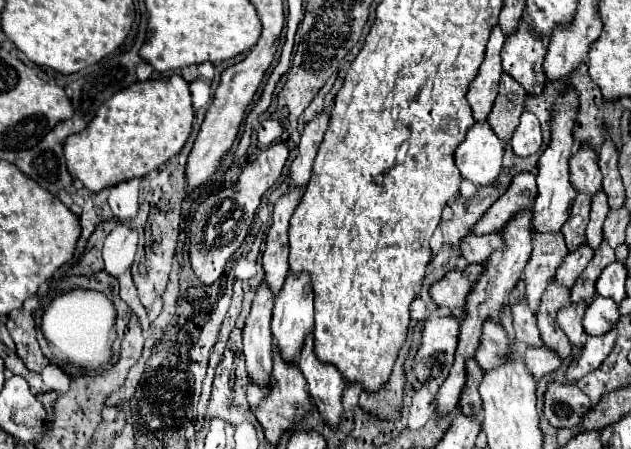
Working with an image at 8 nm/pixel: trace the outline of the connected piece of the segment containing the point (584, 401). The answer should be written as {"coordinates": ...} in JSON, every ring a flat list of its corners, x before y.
{"coordinates":[[552,383,544,397,544,417,558,429,578,429,590,407,590,399,576,385]]}

